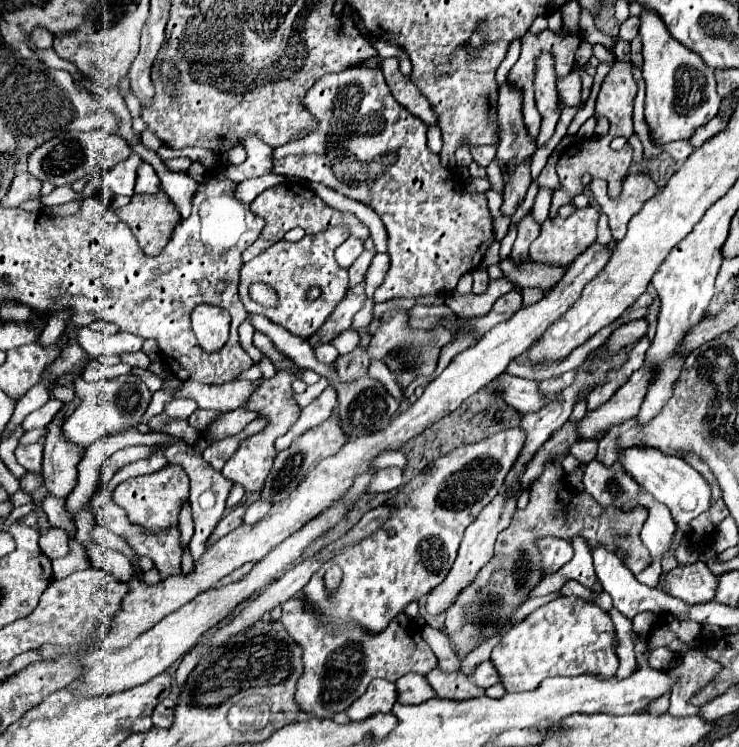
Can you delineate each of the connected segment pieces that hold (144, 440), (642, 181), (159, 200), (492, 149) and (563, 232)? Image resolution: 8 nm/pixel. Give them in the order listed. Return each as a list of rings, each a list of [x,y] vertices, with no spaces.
[[[134,427],[124,429],[124,433],[110,433],[110,437],[102,437],[102,441],[98,441],[90,449],[86,449],[82,461],[78,463],[76,489],[66,497],[68,511],[74,515],[92,497],[96,483],[98,483],[98,471],[112,453],[116,453],[118,449],[124,449],[126,445],[156,445],[162,441],[178,443],[178,439],[174,439],[172,435],[166,435],[166,433],[142,435]]]
[[[626,175],[626,181],[622,183],[622,191],[616,199],[608,195],[608,187],[604,179],[594,179],[590,183],[590,191],[594,199],[598,201],[602,213],[608,217],[612,237],[622,239],[626,235],[628,221],[632,215],[636,215],[642,205],[658,193],[658,185],[646,177],[646,175]]]
[[[100,189],[98,196],[107,208],[112,209],[120,217],[120,221],[124,221],[134,231],[134,237],[138,239],[138,245],[150,257],[158,255],[160,249],[166,245],[166,241],[170,241],[170,231],[174,229],[176,221],[180,219],[178,207],[170,201],[170,197],[164,191],[160,191],[156,195],[134,195],[132,201],[126,207],[120,207],[116,210],[111,205],[114,199],[112,191],[109,189]]]
[[[476,145],[476,147],[470,147],[474,161],[476,161],[478,165],[482,165],[482,167],[486,167],[486,165],[488,165],[488,163],[494,159],[494,155],[496,155],[496,149],[496,145],[486,145],[486,147],[482,147],[482,145]]]
[[[584,207],[584,209],[576,209],[570,217],[562,219],[562,217],[548,217],[542,223],[542,233],[540,237],[530,245],[530,257],[534,261],[546,261],[552,265],[566,265],[570,261],[574,261],[574,257],[578,257],[578,253],[582,253],[582,249],[588,249],[588,245],[596,239],[596,223],[598,223],[598,211],[594,207]]]

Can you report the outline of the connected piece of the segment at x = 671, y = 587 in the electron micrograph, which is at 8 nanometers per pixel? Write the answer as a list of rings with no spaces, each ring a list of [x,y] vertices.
[[[696,561],[670,571],[668,577],[662,575],[660,589],[666,589],[672,597],[678,597],[688,605],[700,605],[702,601],[714,601],[718,577],[706,567],[706,563]]]

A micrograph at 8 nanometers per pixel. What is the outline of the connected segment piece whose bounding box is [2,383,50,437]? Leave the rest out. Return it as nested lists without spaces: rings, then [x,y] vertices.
[[[38,383],[38,385],[34,385],[34,387],[32,387],[32,389],[30,389],[30,391],[16,403],[16,411],[14,411],[10,423],[6,425],[6,431],[4,431],[2,435],[6,437],[16,425],[20,425],[20,423],[24,421],[24,417],[26,417],[28,413],[32,413],[34,409],[42,407],[48,399],[50,399],[50,391],[46,389],[46,383]]]

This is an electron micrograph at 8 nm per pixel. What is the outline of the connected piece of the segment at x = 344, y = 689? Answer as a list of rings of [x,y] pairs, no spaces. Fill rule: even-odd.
[[[292,597],[282,605],[280,621],[294,643],[302,647],[304,673],[296,685],[298,707],[318,719],[334,719],[336,713],[346,711],[362,693],[366,693],[370,681],[376,677],[398,681],[398,677],[406,673],[426,675],[438,663],[432,649],[420,637],[420,625],[404,613],[392,619],[386,631],[378,635],[368,635],[356,625],[350,625],[340,635],[334,635],[326,625],[318,625],[318,617],[310,611],[310,607],[306,607],[304,599]]]

